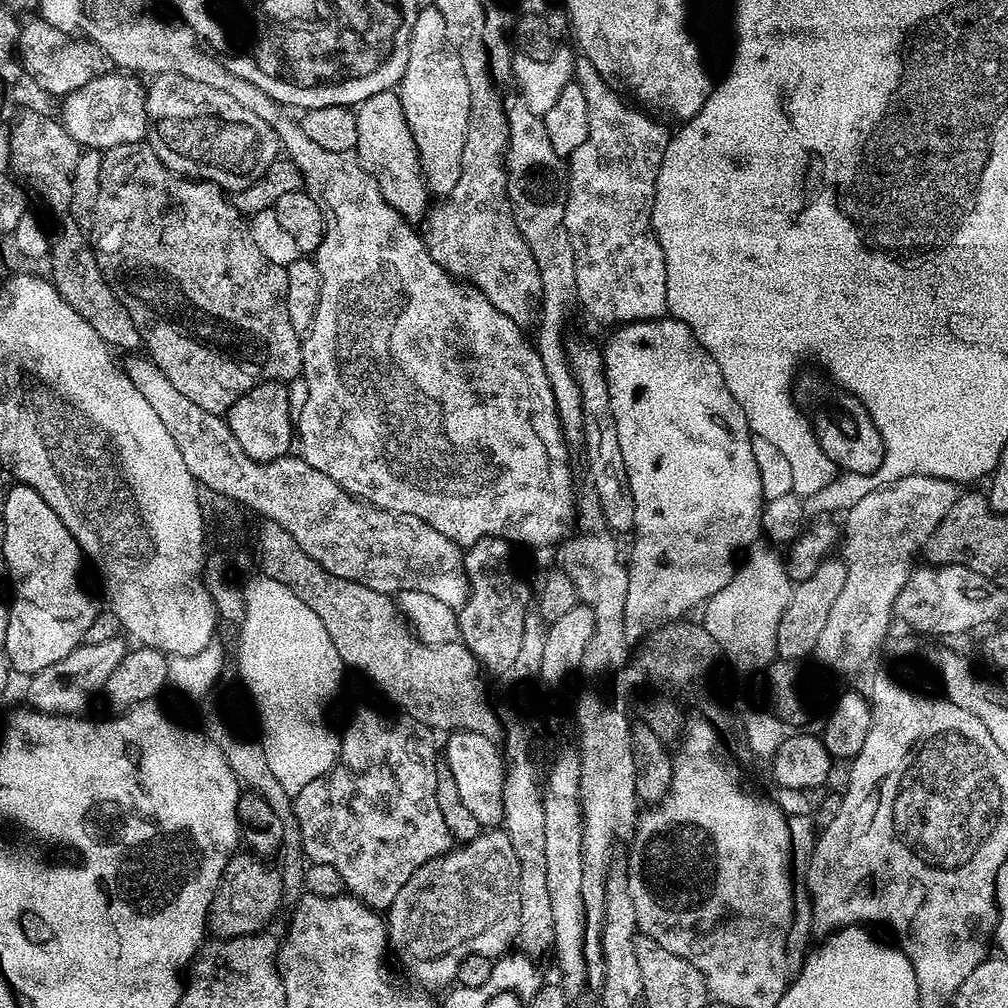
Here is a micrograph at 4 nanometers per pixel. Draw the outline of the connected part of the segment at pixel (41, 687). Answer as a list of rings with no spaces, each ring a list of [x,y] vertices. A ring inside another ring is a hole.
[[[115,636],[110,638],[110,642],[85,642],[70,650],[70,654],[62,658],[62,662],[54,662],[54,666],[46,666],[46,670],[31,673],[27,703],[38,712],[79,713],[80,691],[99,693],[106,678],[110,678],[114,666],[122,662],[122,658],[130,651],[129,645],[124,645],[122,641],[120,636]]]

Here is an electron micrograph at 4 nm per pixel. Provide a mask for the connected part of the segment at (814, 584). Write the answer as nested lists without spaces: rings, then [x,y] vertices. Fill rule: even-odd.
[[[829,558],[820,563],[818,570],[814,570],[814,574],[810,574],[810,578],[799,581],[793,587],[789,605],[786,606],[781,621],[777,624],[775,651],[783,659],[796,662],[799,661],[799,656],[804,656],[807,652],[809,655],[815,649],[818,636],[825,629],[830,608],[837,601],[838,594],[845,585],[846,572],[847,566],[843,559]]]

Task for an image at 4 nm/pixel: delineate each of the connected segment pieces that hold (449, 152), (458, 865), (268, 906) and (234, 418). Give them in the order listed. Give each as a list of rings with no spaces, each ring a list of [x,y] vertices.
[[[432,14],[429,20],[418,18],[413,24],[408,61],[404,77],[398,85],[398,95],[402,102],[402,110],[406,114],[406,122],[410,126],[410,134],[414,134],[420,164],[424,170],[424,180],[433,195],[438,194],[438,197],[444,198],[456,186],[461,174],[461,154],[466,142],[466,130],[470,118],[470,86],[466,86],[462,61],[446,38],[446,18],[442,18],[439,14]]]
[[[484,830],[463,846],[453,847],[443,856],[426,862],[414,874],[410,882],[398,890],[392,905],[386,909],[386,935],[390,952],[408,967],[408,972],[425,989],[447,989],[453,983],[451,971],[432,972],[432,960],[445,956],[451,962],[458,962],[470,954],[482,954],[499,958],[509,951],[519,934],[519,866],[518,857],[510,838],[503,830]]]
[[[248,850],[237,851],[228,860],[226,870],[220,879],[218,890],[210,902],[207,931],[221,940],[253,936],[267,929],[272,918],[282,907],[284,896],[283,883],[280,881],[280,869],[267,859],[261,859]]]
[[[279,380],[262,381],[237,398],[226,413],[238,446],[260,464],[289,455],[294,448],[294,404],[292,408],[292,400],[284,388],[287,387]]]

